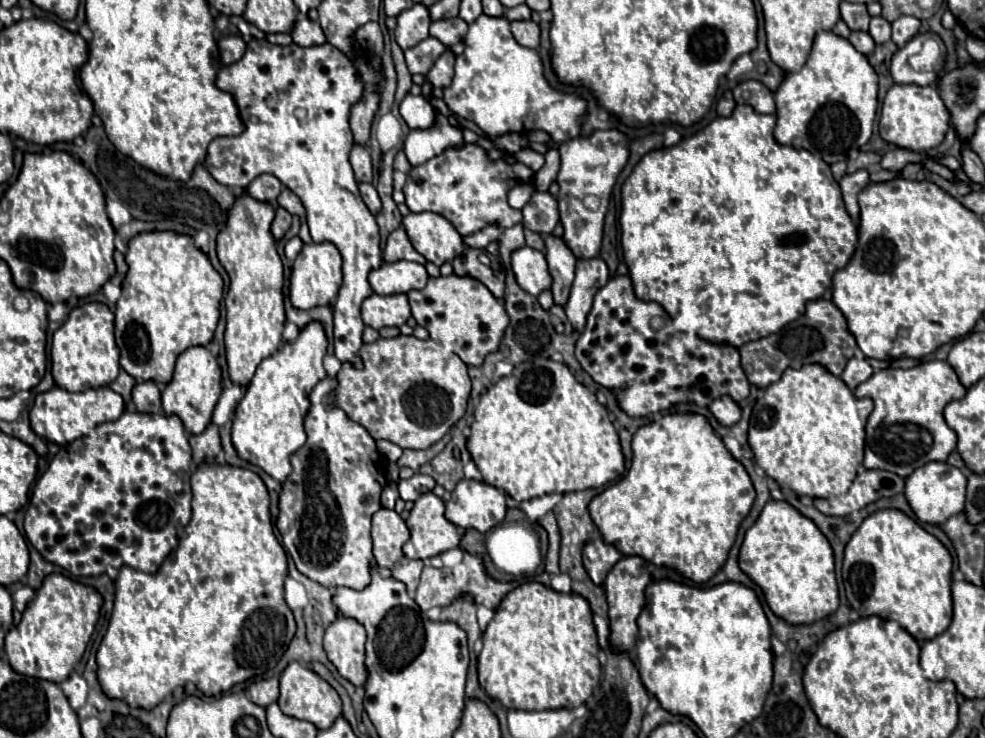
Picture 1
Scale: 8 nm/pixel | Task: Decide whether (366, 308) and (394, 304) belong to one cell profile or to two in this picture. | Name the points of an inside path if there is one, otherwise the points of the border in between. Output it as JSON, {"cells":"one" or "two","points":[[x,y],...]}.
{"cells":"one","points":[[368,306]]}

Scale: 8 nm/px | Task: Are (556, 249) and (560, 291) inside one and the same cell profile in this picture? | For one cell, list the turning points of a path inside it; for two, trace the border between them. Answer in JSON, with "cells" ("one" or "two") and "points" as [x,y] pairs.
{"cells":"one","points":[[564,279]]}

